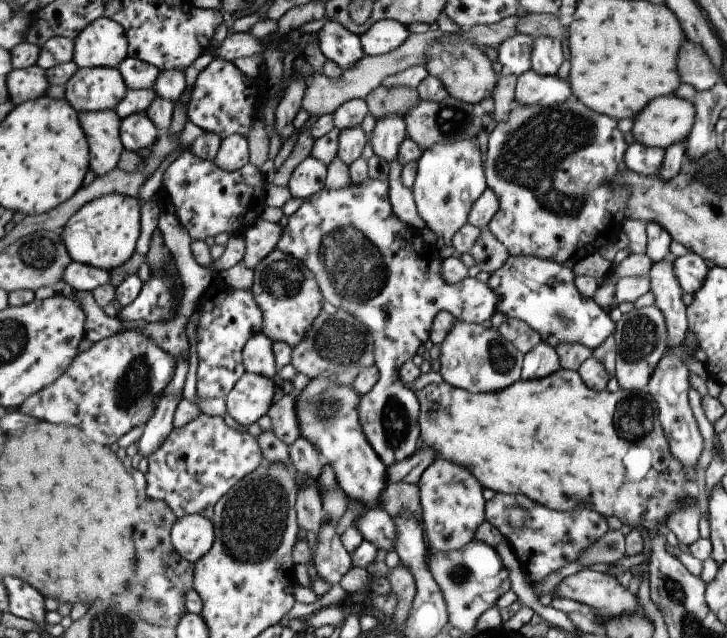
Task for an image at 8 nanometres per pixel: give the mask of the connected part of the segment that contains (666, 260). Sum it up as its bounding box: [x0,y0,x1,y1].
[648,254,688,349]

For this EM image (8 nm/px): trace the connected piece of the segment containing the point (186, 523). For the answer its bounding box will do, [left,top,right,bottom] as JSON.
[170,515,213,563]

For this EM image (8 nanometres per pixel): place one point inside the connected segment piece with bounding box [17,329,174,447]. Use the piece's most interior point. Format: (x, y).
(112, 387)

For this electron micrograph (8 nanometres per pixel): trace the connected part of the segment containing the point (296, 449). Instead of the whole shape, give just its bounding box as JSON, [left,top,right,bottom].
[288,437,323,480]

